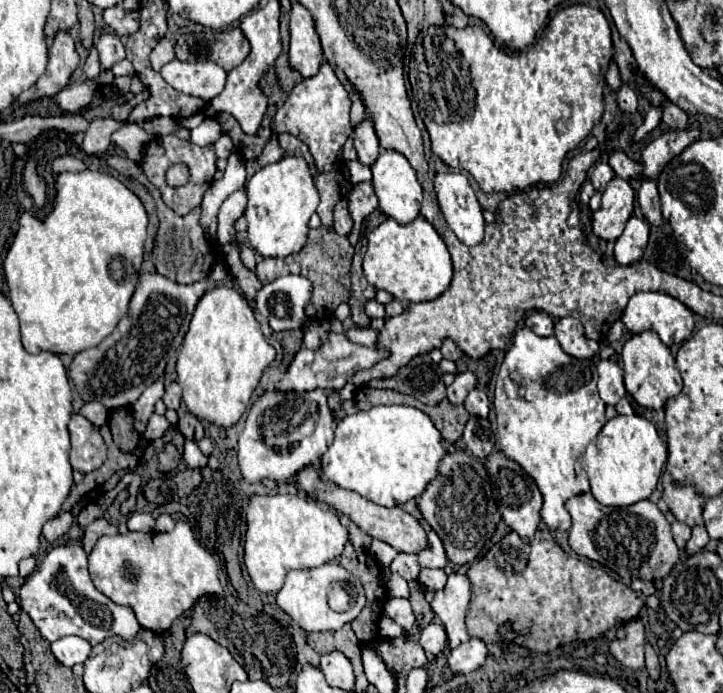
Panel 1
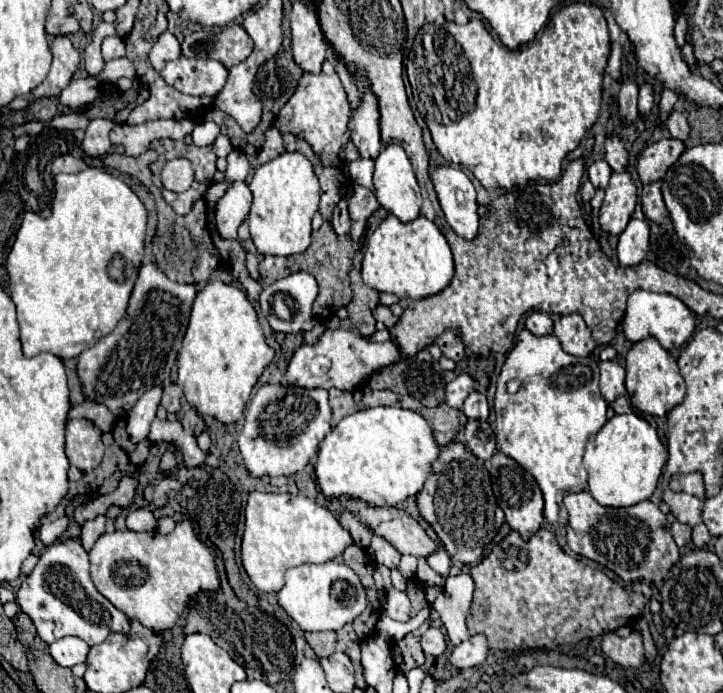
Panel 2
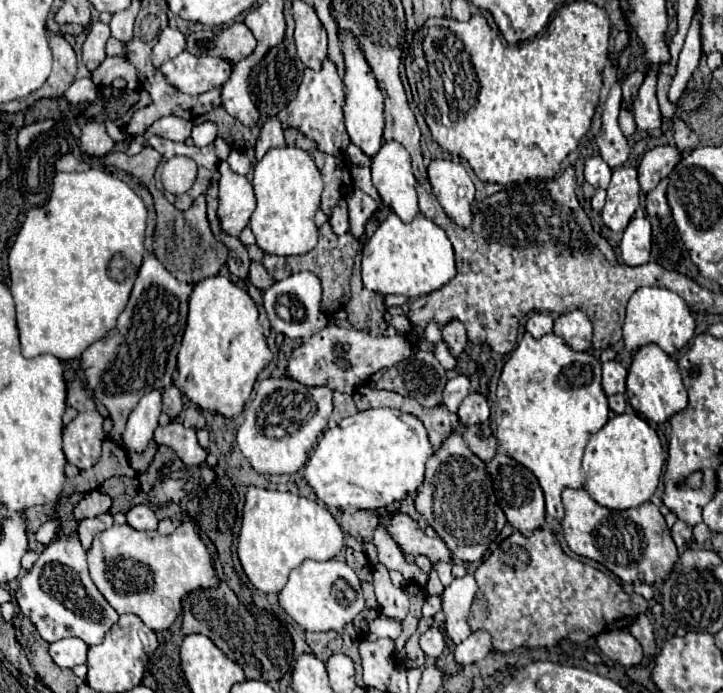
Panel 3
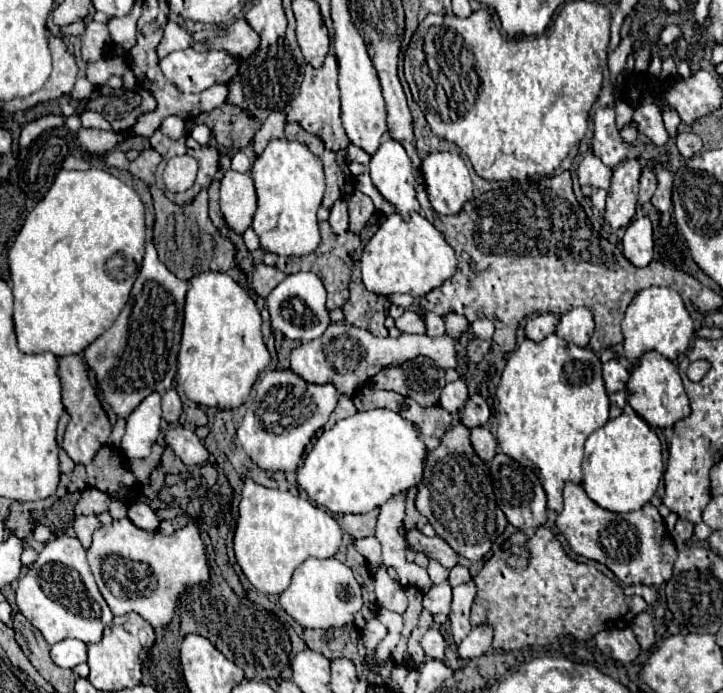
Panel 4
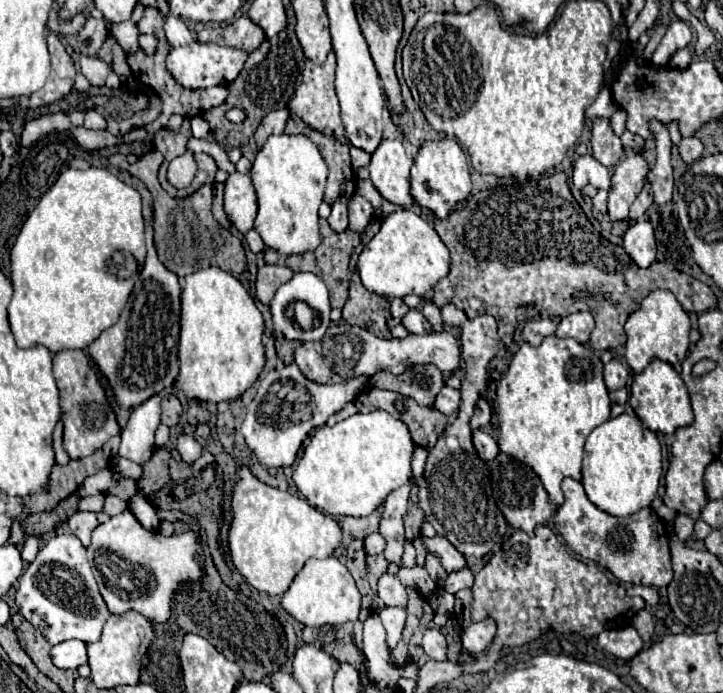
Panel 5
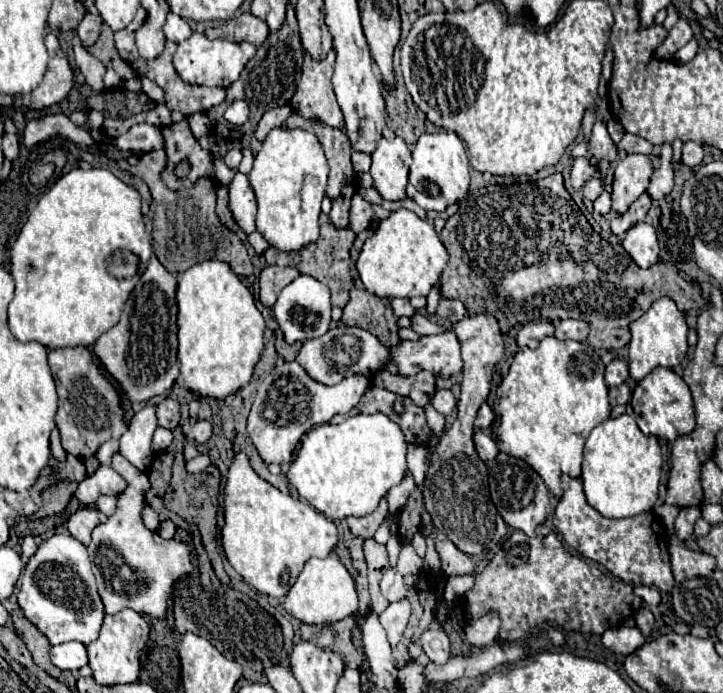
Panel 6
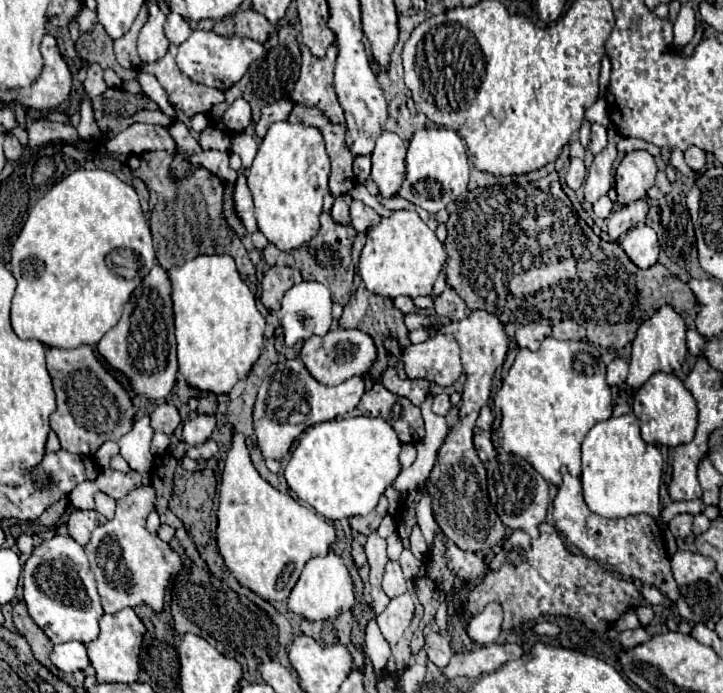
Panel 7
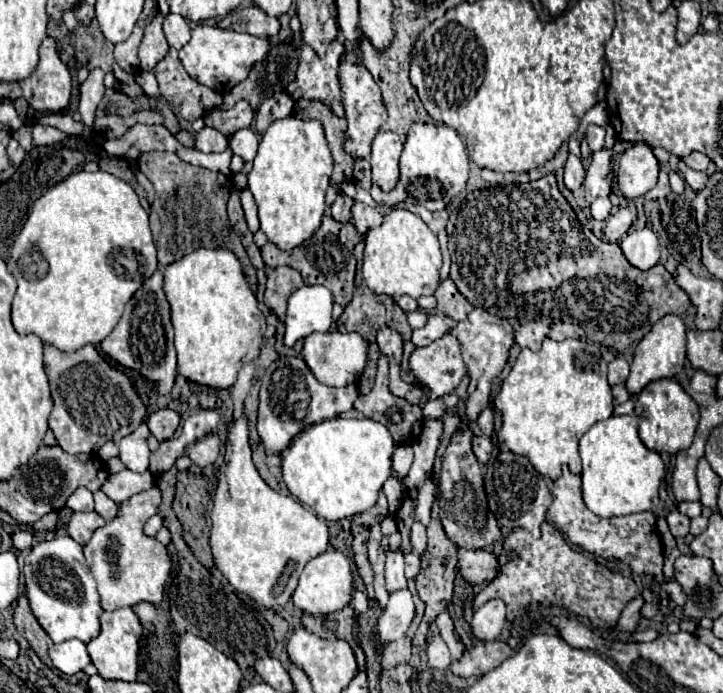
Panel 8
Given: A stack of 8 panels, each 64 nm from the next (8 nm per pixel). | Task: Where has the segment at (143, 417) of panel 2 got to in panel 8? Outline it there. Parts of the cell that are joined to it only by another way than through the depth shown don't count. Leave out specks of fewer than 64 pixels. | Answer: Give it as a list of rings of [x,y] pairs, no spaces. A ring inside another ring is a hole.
[[[144,422],[144,424],[140,424],[140,428],[136,428],[136,432],[124,436],[118,442],[120,458],[128,470],[132,470],[132,472],[146,472],[148,470],[148,458],[150,458],[148,436],[150,436],[150,430]]]

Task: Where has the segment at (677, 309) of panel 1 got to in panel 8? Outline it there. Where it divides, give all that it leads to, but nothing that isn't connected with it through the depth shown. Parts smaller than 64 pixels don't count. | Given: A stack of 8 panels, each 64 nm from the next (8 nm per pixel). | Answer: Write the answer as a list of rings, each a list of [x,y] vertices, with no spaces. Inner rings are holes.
[[[668,314],[662,316],[638,342],[634,350],[634,360],[630,364],[630,376],[626,380],[626,388],[630,394],[638,394],[646,384],[658,380],[658,378],[674,378],[682,368],[686,360],[686,328],[680,316]]]

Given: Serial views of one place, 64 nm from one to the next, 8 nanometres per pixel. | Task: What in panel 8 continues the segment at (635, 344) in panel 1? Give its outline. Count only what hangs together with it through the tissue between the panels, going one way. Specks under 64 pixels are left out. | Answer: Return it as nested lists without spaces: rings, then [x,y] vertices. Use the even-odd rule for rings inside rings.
[[[660,378],[648,384],[634,398],[634,414],[640,418],[640,438],[644,446],[668,454],[676,454],[688,448],[688,444],[692,444],[694,430],[700,420],[698,404],[684,392],[680,382],[674,378]]]

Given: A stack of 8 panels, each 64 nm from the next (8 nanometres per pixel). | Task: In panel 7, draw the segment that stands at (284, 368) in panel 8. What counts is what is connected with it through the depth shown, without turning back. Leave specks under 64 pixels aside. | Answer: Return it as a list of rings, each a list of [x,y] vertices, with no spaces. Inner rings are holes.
[[[298,358],[272,364],[258,388],[258,398],[252,412],[254,434],[256,434],[258,448],[262,450],[262,456],[272,458],[272,460],[286,458],[292,442],[306,428],[318,422],[334,420],[340,414],[352,412],[358,406],[362,394],[364,394],[362,376],[352,376],[352,380],[344,380],[344,384],[328,388],[320,384],[318,380],[314,380]]]

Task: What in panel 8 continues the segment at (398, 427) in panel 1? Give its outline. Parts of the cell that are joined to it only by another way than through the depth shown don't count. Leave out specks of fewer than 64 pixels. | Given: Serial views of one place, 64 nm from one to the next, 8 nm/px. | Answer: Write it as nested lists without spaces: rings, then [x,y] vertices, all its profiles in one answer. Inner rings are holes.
[[[332,418],[332,420],[324,420],[320,424],[312,424],[304,428],[290,442],[290,446],[282,452],[282,478],[290,494],[298,498],[302,504],[310,506],[322,518],[326,520],[352,518],[356,514],[368,512],[376,504],[378,492],[382,490],[384,482],[394,474],[392,470],[394,450],[396,450],[394,438],[384,424],[374,422],[370,418],[360,418],[360,420]]]

